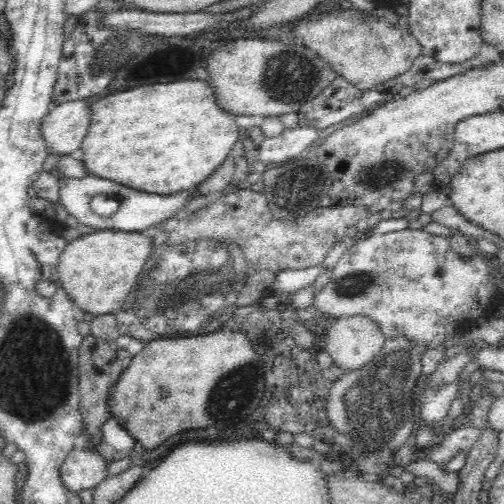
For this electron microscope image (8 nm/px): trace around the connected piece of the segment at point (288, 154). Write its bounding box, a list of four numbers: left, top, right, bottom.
[259,124,320,166]

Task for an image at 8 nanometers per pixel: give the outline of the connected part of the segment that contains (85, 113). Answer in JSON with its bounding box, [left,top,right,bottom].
[41,99,91,155]

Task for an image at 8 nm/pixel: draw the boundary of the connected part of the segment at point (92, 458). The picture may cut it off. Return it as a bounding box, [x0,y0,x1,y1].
[61,448,108,493]

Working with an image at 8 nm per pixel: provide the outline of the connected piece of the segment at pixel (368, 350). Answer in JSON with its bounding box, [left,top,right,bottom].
[321,316,385,374]

